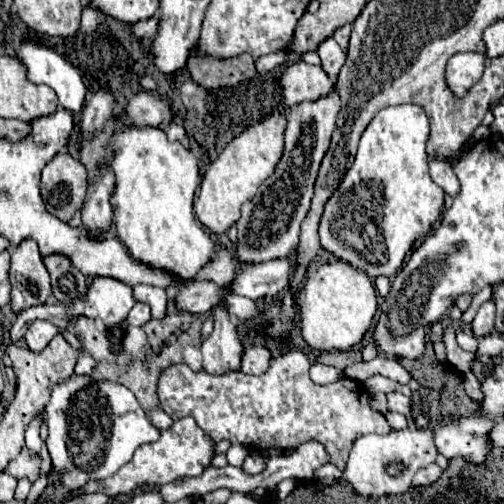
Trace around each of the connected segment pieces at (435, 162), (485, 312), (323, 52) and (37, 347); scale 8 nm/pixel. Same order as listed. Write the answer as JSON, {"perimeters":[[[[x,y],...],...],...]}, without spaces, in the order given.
{"perimeters":[[[[432,157],[430,163],[428,163],[428,167],[430,167],[430,177],[432,177],[432,181],[434,181],[436,185],[440,185],[448,195],[454,197],[454,195],[458,193],[460,185],[458,185],[458,179],[456,179],[450,163],[448,163],[446,159],[436,159],[436,157]]],[[[486,301],[478,309],[478,313],[476,313],[474,321],[472,321],[472,331],[480,339],[480,337],[492,333],[492,329],[494,329],[494,301]]],[[[328,37],[326,41],[320,43],[318,55],[322,59],[322,69],[328,73],[328,77],[332,81],[336,81],[336,77],[338,77],[342,65],[344,65],[344,61],[346,61],[346,53],[338,47],[338,43],[332,37]]],[[[36,319],[34,323],[30,323],[24,339],[32,351],[42,351],[56,333],[58,333],[58,327],[54,323],[44,321],[44,319]]]]}

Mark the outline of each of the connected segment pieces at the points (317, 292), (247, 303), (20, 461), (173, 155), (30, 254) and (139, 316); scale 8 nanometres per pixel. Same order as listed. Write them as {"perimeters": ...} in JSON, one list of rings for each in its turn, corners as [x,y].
{"perimeters":[[[[330,261],[308,275],[306,285],[296,297],[296,305],[300,313],[300,333],[312,349],[322,353],[348,351],[362,341],[372,325],[376,313],[376,289],[366,273],[356,271],[344,261]]],[[[228,295],[228,299],[224,299],[228,305],[228,313],[234,313],[240,319],[254,319],[256,317],[256,303],[252,299],[240,297],[240,295]]],[[[26,449],[20,451],[20,455],[8,465],[6,469],[10,475],[14,475],[16,479],[30,479],[30,481],[36,481],[38,475],[40,475],[40,459],[38,457],[32,457]]],[[[120,121],[114,123],[114,137],[110,141],[114,149],[112,169],[116,173],[116,191],[112,197],[112,203],[116,205],[116,231],[120,241],[126,245],[130,255],[138,259],[140,263],[146,263],[148,267],[158,267],[160,271],[170,271],[170,275],[178,275],[184,285],[194,281],[198,271],[210,263],[216,255],[216,243],[202,227],[202,223],[196,219],[192,201],[196,187],[200,183],[198,163],[196,157],[184,149],[178,141],[170,143],[166,139],[166,133],[158,127],[128,127]]],[[[24,239],[18,247],[10,251],[10,283],[12,283],[12,309],[22,311],[32,305],[42,305],[48,301],[52,287],[50,287],[50,275],[44,267],[42,255],[38,255],[38,245],[34,239]]],[[[136,303],[136,305],[132,307],[132,311],[128,313],[128,317],[126,317],[126,323],[128,323],[128,325],[138,325],[138,327],[142,327],[142,325],[146,325],[150,319],[152,319],[152,317],[150,317],[150,307],[148,307],[146,303]]]]}

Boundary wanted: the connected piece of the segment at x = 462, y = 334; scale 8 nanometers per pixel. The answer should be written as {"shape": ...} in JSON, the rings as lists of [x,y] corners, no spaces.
{"shape":[[[458,331],[456,333],[456,341],[458,341],[458,345],[464,349],[464,351],[476,351],[476,347],[478,347],[478,339],[472,335],[472,333],[468,333],[468,331]]]}

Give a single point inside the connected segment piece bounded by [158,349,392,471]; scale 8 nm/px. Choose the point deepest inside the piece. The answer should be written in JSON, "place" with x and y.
{"place":[283,408]}

